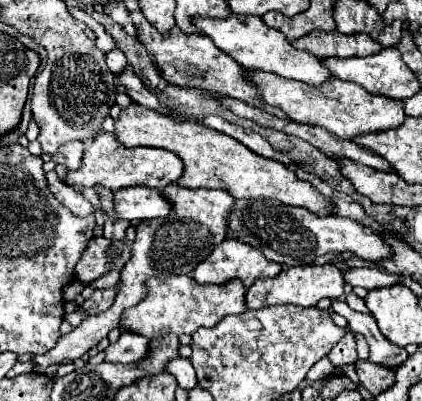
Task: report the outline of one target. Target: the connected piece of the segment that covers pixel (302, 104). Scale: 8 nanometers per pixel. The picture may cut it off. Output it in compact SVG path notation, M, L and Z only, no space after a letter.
M251 71L251 81L259 85L259 97L263 97L265 105L271 105L275 109L283 109L291 121L297 123L311 123L325 127L329 133L341 137L341 139L353 139L355 135L361 133L375 133L375 131L385 131L393 129L403 123L403 103L381 97L381 95L371 95L367 93L361 85L347 83L341 79L327 79L325 85L303 85L301 81L291 81L283 79L275 73L265 73L265 71Z

